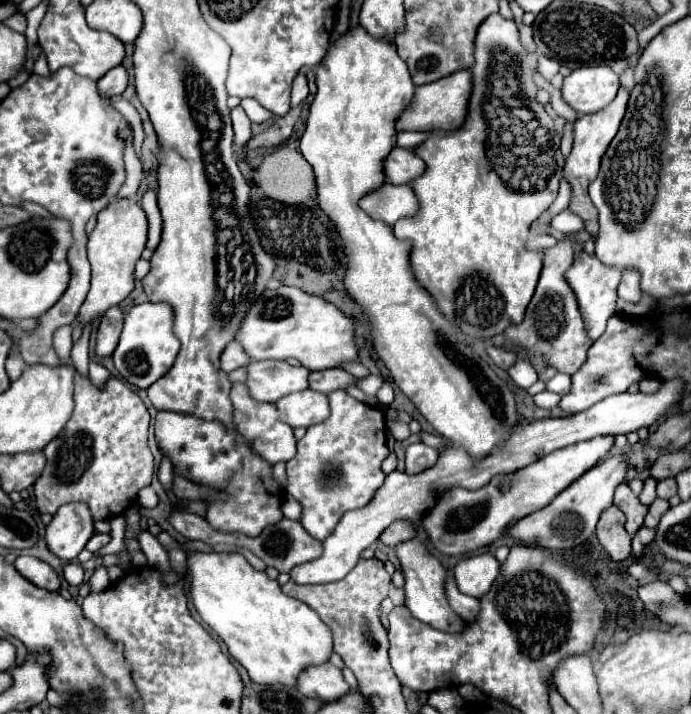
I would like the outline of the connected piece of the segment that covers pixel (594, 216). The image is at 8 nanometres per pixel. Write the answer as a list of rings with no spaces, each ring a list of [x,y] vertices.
[[[620,87],[616,99],[610,105],[606,105],[604,109],[600,109],[600,111],[596,111],[592,115],[582,115],[574,123],[574,147],[572,147],[572,153],[566,157],[566,165],[564,165],[562,175],[572,187],[572,199],[570,199],[568,211],[578,215],[584,221],[586,231],[592,233],[592,235],[598,235],[600,225],[598,225],[598,209],[594,207],[594,203],[588,197],[588,185],[598,175],[602,155],[608,149],[610,141],[614,139],[614,135],[616,135],[616,131],[620,127],[620,121],[622,121],[624,111],[626,111],[626,103],[628,103],[628,91],[624,87]]]

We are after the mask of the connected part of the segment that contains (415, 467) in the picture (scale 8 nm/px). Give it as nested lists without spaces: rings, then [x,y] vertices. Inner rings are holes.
[[[412,443],[406,447],[406,473],[420,473],[428,467],[432,467],[438,459],[438,451],[424,445],[424,443]]]

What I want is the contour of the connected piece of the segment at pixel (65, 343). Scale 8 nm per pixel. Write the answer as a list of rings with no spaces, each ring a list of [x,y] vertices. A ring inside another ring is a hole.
[[[62,325],[54,333],[54,351],[58,353],[58,357],[62,361],[68,361],[70,359],[70,349],[72,349],[72,327]]]

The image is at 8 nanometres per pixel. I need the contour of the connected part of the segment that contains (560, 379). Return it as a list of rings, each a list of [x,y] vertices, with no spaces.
[[[558,373],[554,379],[550,379],[548,383],[546,383],[546,389],[548,391],[554,391],[554,393],[558,393],[558,395],[566,395],[568,391],[570,391],[570,375],[566,375],[566,373]]]

